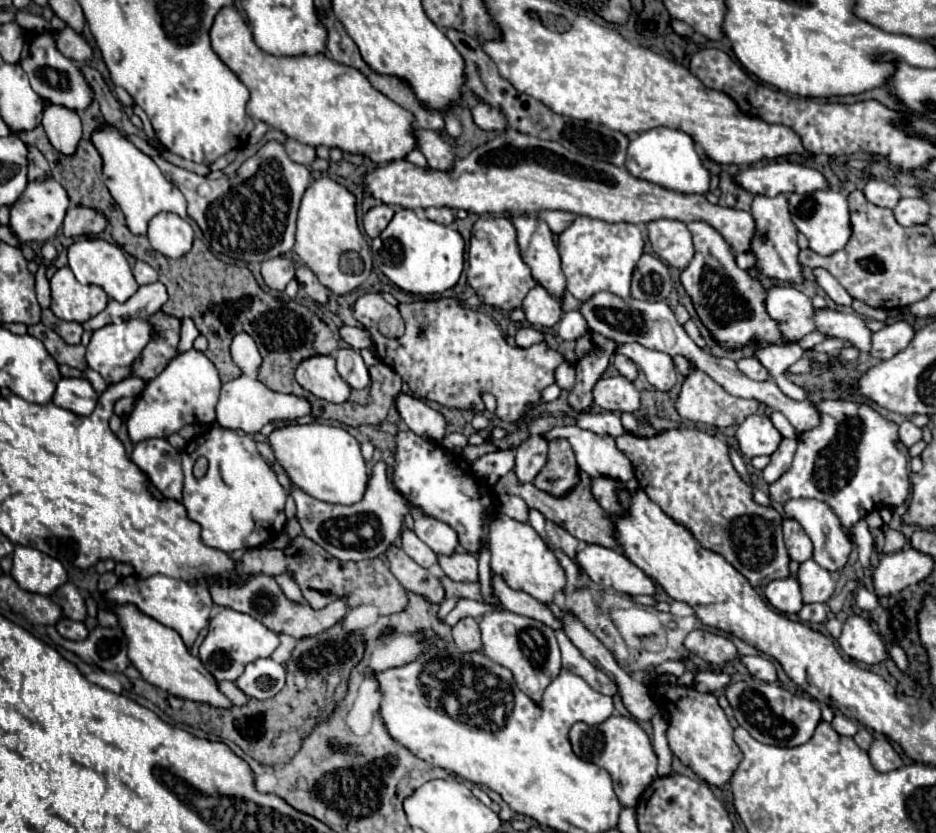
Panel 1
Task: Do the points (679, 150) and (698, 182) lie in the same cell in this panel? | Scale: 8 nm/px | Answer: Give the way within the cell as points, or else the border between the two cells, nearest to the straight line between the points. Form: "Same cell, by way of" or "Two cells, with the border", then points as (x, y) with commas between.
Same cell, by way of (699, 181)

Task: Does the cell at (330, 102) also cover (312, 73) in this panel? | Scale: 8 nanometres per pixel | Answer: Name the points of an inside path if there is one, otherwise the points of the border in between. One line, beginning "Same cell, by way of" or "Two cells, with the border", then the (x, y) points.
Same cell, by way of (321, 90)

